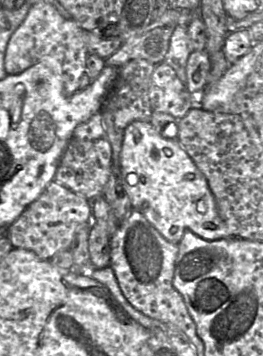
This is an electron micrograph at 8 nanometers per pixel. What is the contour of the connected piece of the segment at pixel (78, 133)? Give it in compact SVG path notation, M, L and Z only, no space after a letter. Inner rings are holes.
M102 113L79 124L60 159L54 181L91 201L103 195L112 166L112 149L103 125Z

